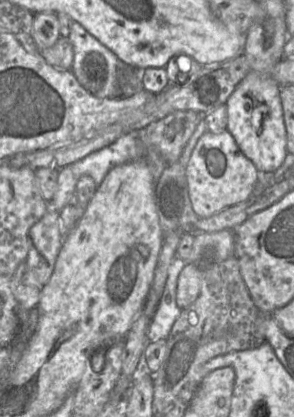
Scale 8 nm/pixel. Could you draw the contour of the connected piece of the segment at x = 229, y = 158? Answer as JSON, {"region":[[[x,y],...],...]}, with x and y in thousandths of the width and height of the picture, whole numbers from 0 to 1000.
{"region":[[[772,309],[697,317],[677,331],[633,398],[643,475],[677,523],[711,523],[769,499],[844,482],[864,468],[878,427],[881,410],[820,365]]]}

